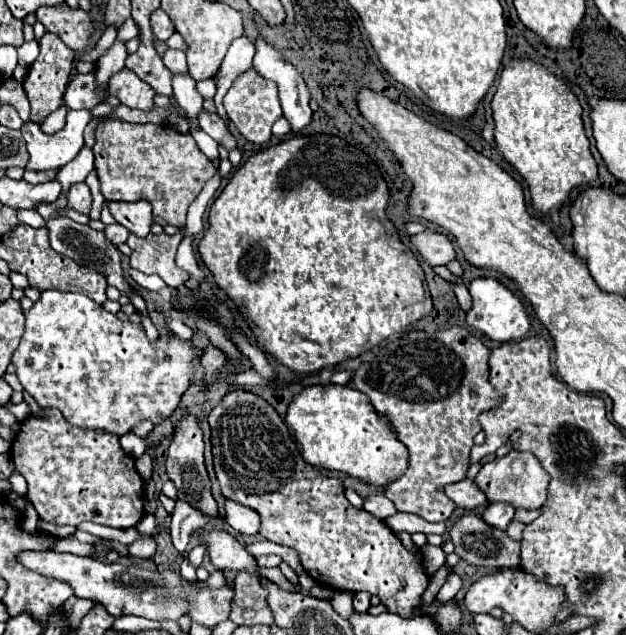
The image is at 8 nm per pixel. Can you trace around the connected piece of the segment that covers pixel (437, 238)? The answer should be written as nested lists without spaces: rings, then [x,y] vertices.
[[[432,229],[412,235],[410,243],[416,247],[416,251],[424,257],[428,265],[446,265],[456,257],[452,241],[444,233],[438,233]]]

